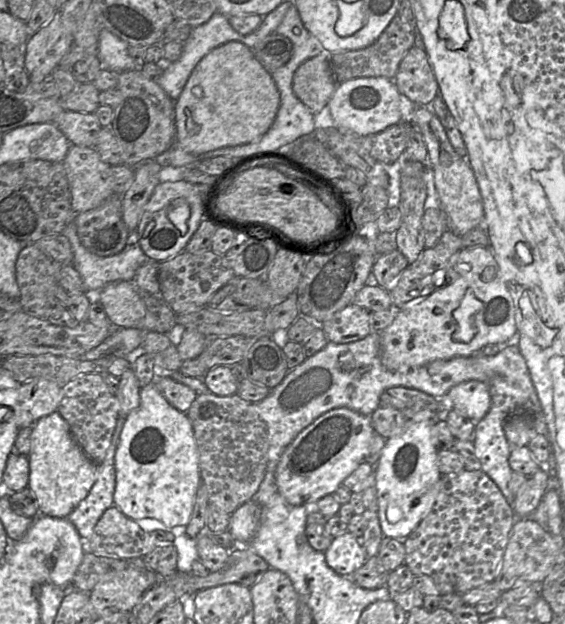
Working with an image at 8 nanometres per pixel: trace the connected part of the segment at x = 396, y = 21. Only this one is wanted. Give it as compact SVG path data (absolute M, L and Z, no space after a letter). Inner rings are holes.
M395 16L379 38L370 46L351 51L334 52L329 55L329 66L335 86L347 80L360 77L386 77L393 79L400 62L414 46L415 27L412 22L404 22Z

